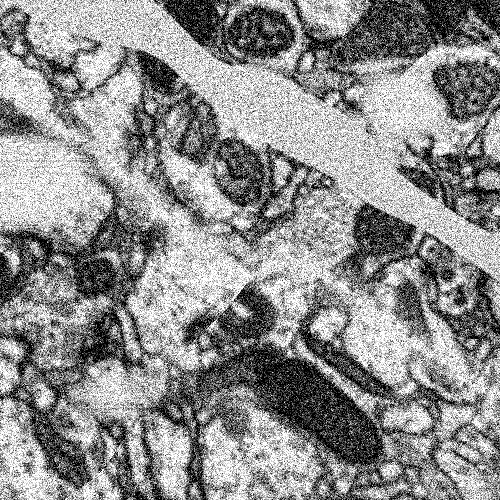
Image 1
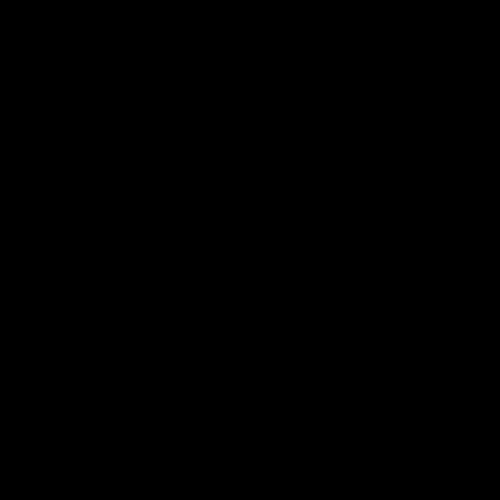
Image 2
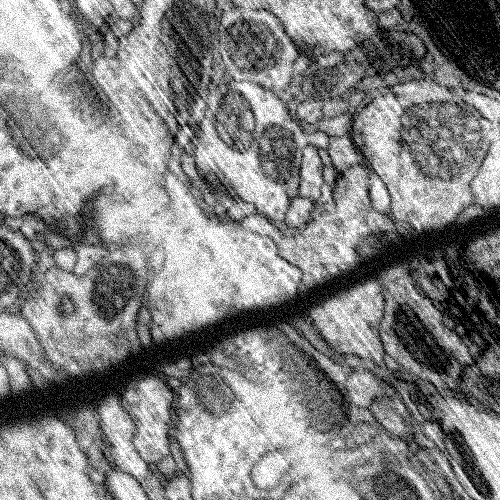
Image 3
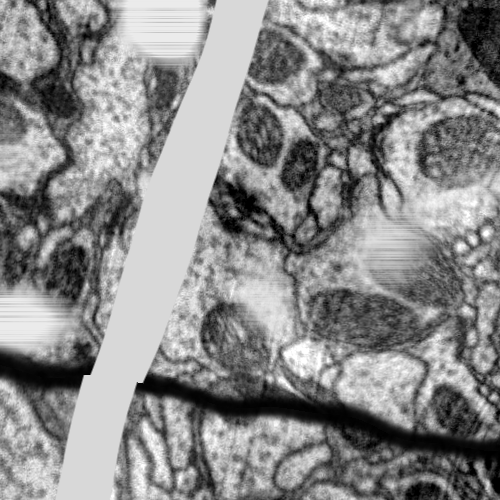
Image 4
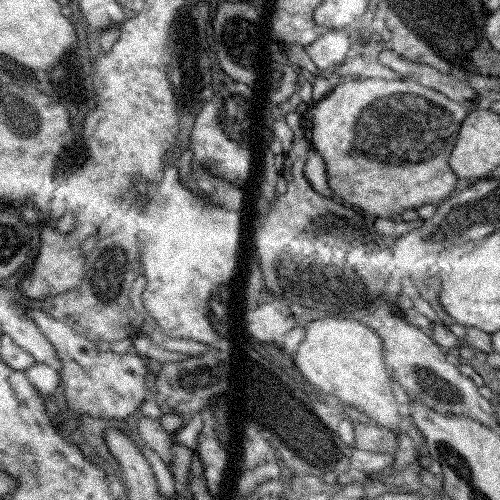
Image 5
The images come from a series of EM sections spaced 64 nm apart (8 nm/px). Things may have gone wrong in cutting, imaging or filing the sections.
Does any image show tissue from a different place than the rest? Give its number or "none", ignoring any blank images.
none

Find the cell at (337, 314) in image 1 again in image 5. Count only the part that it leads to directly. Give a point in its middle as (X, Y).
(272, 319)

